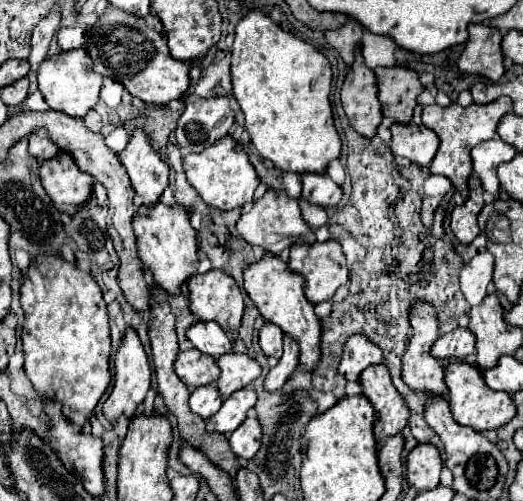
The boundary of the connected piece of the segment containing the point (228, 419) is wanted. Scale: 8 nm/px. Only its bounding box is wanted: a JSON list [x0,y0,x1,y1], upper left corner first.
[207,386,257,434]

